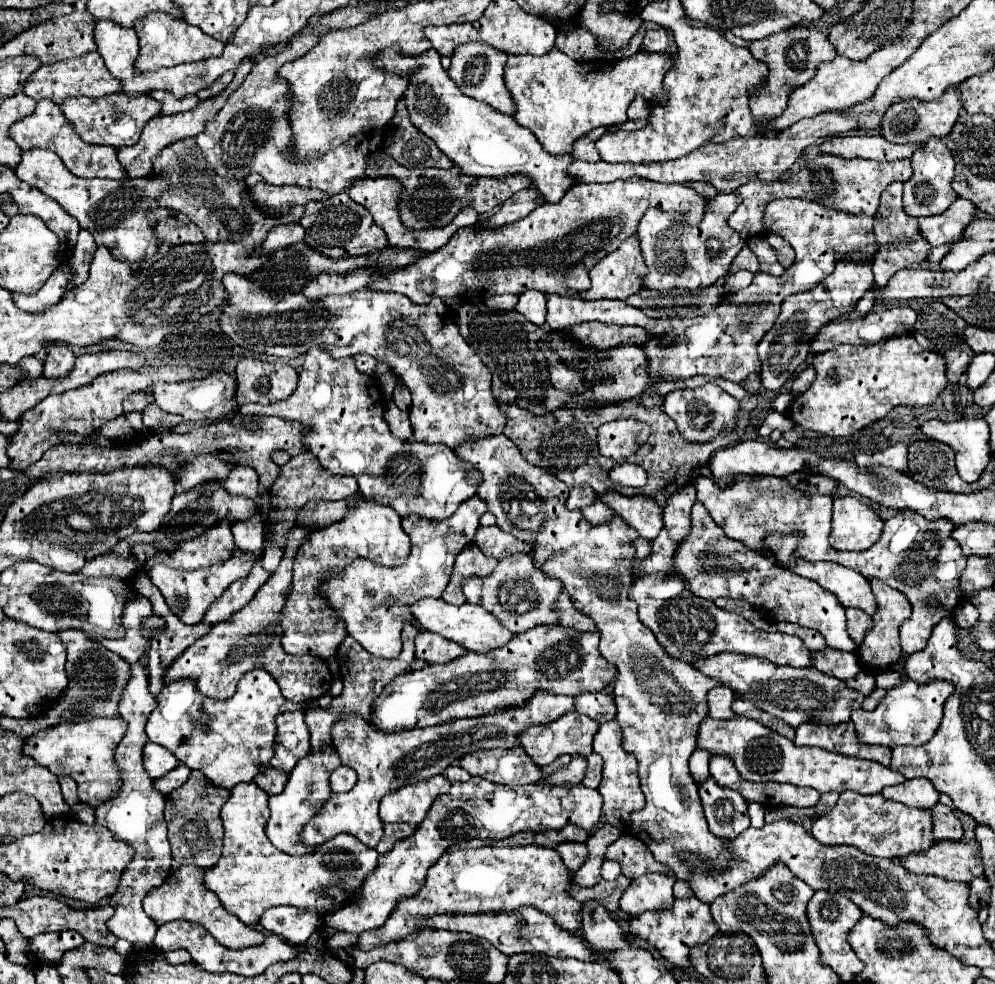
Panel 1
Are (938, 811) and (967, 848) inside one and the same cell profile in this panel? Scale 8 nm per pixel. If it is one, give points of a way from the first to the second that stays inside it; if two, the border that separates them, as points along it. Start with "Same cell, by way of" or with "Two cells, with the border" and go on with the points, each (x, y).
Two cells, with the border (934, 841), (946, 839), (960, 840), (964, 836), (964, 827), (962, 827), (962, 823), (954, 814), (952, 808), (939, 803)

